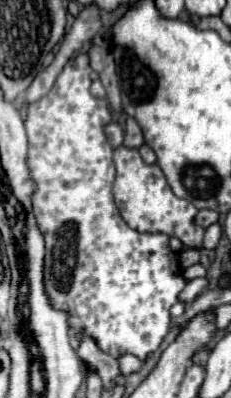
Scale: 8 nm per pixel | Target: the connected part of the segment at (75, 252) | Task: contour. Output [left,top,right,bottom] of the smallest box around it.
[25,53,185,361]

